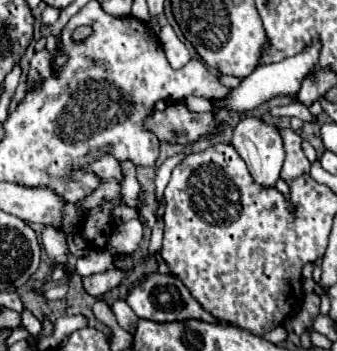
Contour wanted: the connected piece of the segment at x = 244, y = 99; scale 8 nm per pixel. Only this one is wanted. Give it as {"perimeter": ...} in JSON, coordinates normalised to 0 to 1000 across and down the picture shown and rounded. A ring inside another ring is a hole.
{"perimeter":[[[929,111],[893,151],[852,162],[840,174],[822,179],[792,179],[792,185],[769,185],[739,219],[727,219],[703,248],[680,254],[680,265],[662,282],[626,282],[626,293],[650,311],[674,311],[674,316],[697,316],[697,322],[727,322],[727,316],[751,316],[763,311],[774,293],[804,288],[810,276],[852,276],[852,271],[881,271],[893,254],[899,225],[935,202],[941,174],[947,174],[947,140],[953,140],[953,117]]]}

